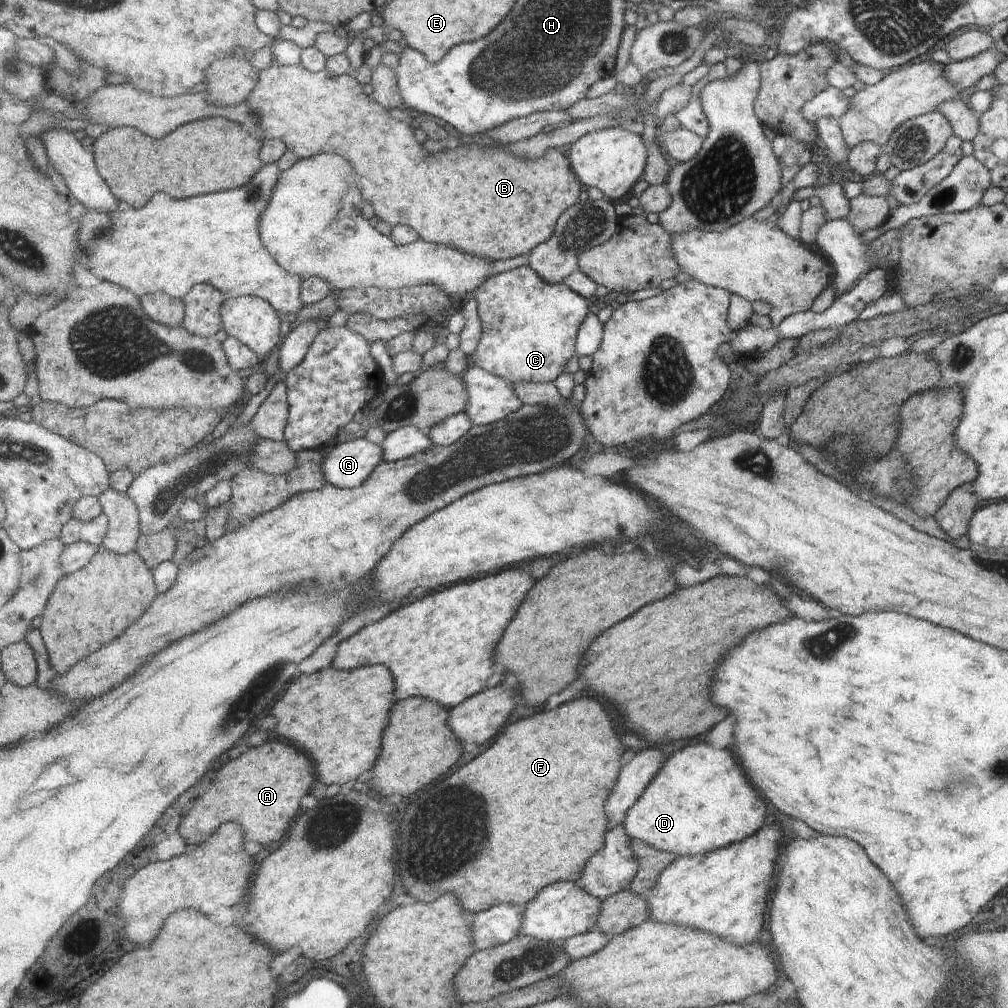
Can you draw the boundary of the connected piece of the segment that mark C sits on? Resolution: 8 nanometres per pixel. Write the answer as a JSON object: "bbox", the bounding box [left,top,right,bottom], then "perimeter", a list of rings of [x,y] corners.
{"bbox":[470,266,591,384],"perimeter":[[[531,266],[517,267],[498,275],[493,275],[476,289],[474,298],[479,303],[478,315],[481,319],[483,336],[470,358],[475,367],[489,371],[489,374],[505,378],[513,384],[530,382],[551,384],[565,373],[569,358],[577,356],[577,335],[581,325],[589,317],[591,301],[571,290],[564,282],[552,285],[545,282]]]}

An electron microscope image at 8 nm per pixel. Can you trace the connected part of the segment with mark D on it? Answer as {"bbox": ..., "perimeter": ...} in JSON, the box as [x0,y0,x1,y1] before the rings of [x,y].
{"bbox":[623,742,769,857],"perimeter":[[[697,742],[668,757],[659,774],[627,813],[623,825],[632,840],[681,857],[707,854],[743,841],[769,819],[762,797],[751,790],[743,770],[733,762],[733,756]]]}

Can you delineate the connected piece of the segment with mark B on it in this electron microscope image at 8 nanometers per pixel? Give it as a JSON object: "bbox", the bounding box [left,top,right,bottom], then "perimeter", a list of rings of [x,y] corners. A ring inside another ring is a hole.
{"bbox":[248,63,581,261],"perimeter":[[[273,63],[268,69],[261,70],[259,82],[248,101],[255,108],[257,116],[259,116],[259,124],[256,125],[258,128],[252,130],[253,134],[256,134],[262,140],[282,140],[287,145],[288,150],[299,156],[299,159],[309,158],[309,156],[315,156],[315,154],[321,154],[321,152],[333,154],[337,152],[343,158],[349,159],[351,166],[355,168],[355,174],[358,180],[357,184],[360,186],[362,194],[365,194],[364,202],[373,204],[375,214],[392,227],[401,224],[409,225],[417,231],[421,239],[431,244],[445,244],[445,246],[455,244],[455,248],[461,252],[465,252],[465,254],[487,257],[493,261],[515,258],[515,256],[530,253],[536,246],[547,242],[556,233],[559,217],[566,210],[569,210],[569,208],[580,202],[581,184],[577,184],[579,182],[577,180],[578,176],[575,176],[571,172],[570,160],[567,160],[563,154],[559,154],[557,149],[549,150],[546,156],[539,161],[525,161],[522,158],[513,156],[505,148],[501,148],[500,144],[494,144],[484,139],[464,139],[455,144],[465,144],[465,146],[459,146],[455,150],[445,150],[445,152],[431,154],[429,150],[425,150],[423,144],[419,144],[419,140],[415,136],[416,125],[413,125],[409,117],[402,120],[393,118],[389,114],[389,110],[381,106],[381,103],[377,102],[376,98],[373,98],[372,95],[365,94],[363,84],[359,80],[355,80],[353,75],[333,76],[327,69],[323,72],[314,73],[313,71],[305,70],[305,67],[301,64],[297,66],[285,66]]]}

